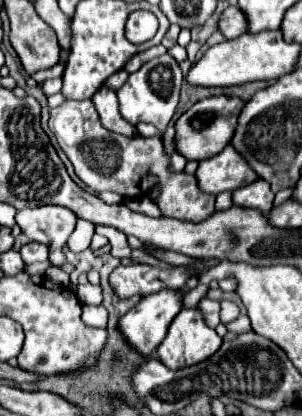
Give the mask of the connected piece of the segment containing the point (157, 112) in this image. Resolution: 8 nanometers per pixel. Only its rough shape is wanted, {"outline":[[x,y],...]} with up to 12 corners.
{"outline":[[170,54],[146,62],[118,90],[130,124],[164,132],[182,70]]}

